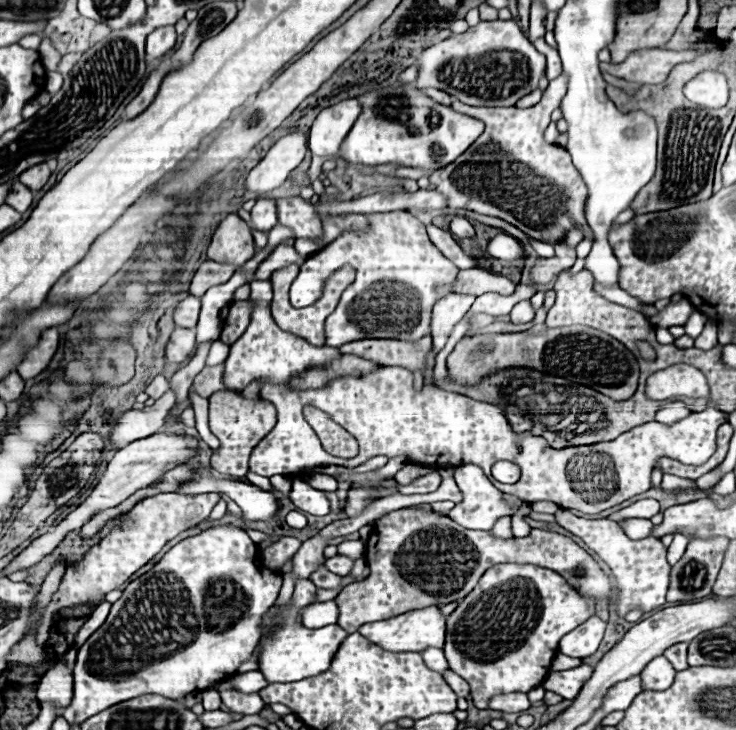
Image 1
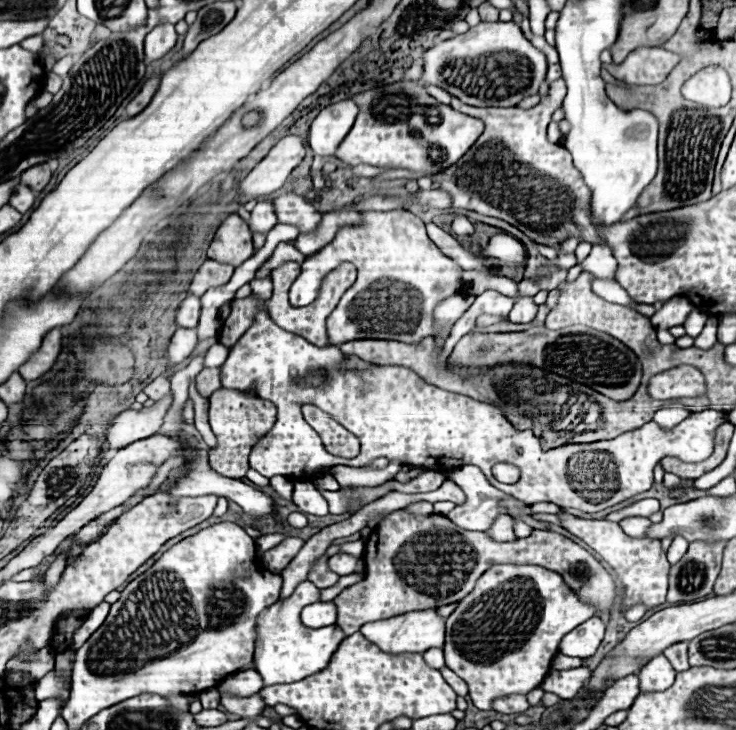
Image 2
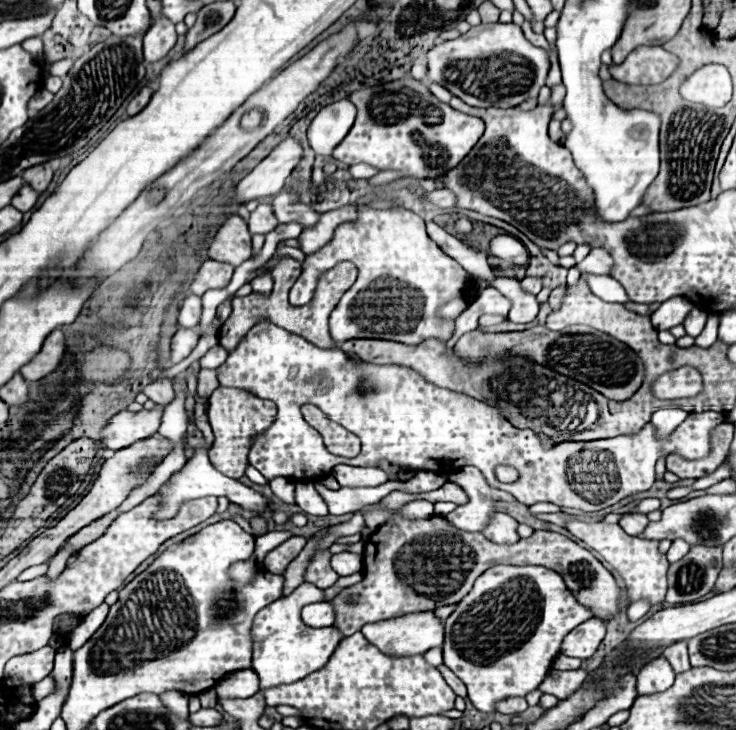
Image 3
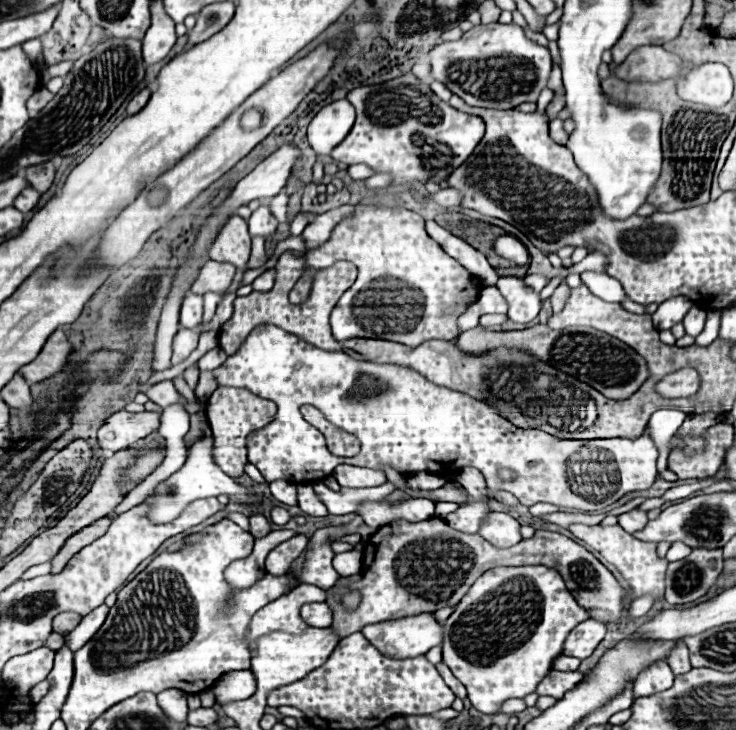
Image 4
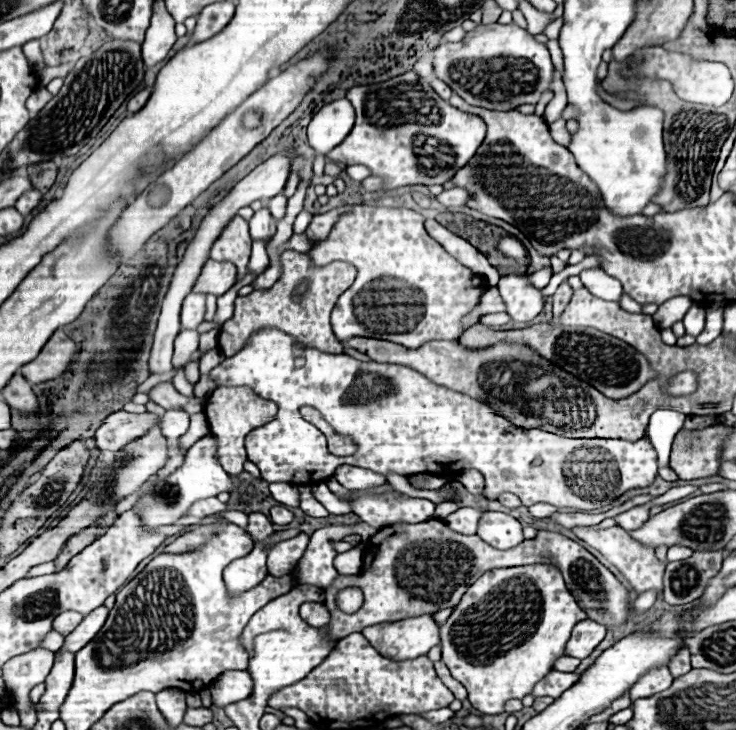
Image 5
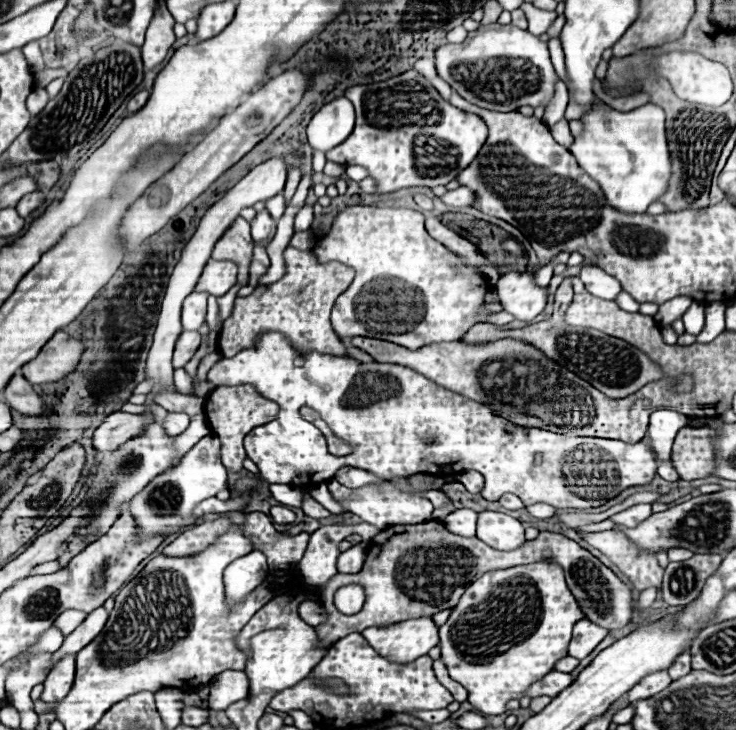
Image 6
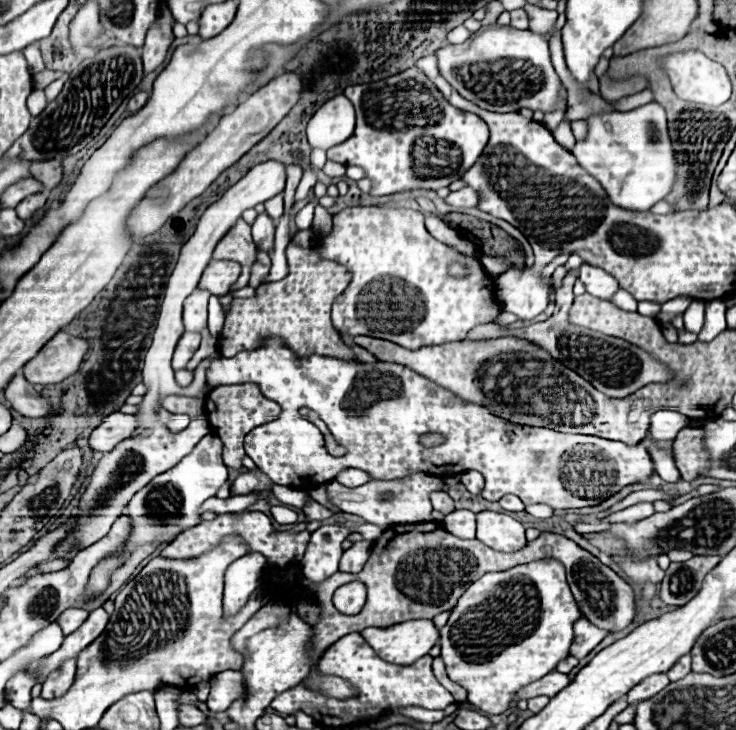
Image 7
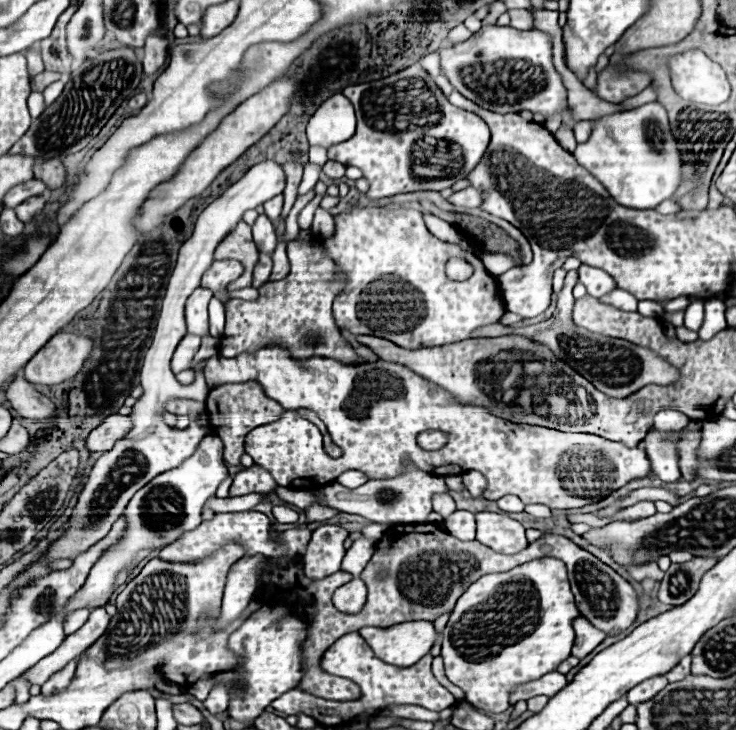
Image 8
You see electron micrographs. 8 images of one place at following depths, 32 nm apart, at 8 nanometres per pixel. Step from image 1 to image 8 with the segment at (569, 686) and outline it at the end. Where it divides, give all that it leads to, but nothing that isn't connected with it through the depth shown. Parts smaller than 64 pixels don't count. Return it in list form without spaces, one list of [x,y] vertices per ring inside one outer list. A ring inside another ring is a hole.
[[[550,672],[538,680],[530,680],[518,688],[514,688],[510,692],[510,704],[516,704],[518,700],[528,700],[534,696],[548,696],[552,698],[554,694],[558,694],[564,686],[568,684],[566,676],[560,672]]]

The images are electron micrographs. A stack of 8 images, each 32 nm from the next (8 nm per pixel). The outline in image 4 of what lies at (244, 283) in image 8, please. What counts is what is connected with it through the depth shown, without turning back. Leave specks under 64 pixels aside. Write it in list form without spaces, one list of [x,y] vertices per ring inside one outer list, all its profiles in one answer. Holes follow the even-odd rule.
[[[232,216],[212,242],[208,256],[218,262],[230,262],[236,268],[244,268],[250,258],[250,234],[248,224],[240,216]]]

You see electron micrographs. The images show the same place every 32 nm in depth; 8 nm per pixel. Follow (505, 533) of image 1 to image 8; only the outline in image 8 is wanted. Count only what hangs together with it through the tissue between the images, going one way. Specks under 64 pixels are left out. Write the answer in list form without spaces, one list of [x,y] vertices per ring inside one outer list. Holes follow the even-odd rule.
[[[496,512],[476,514],[476,540],[502,554],[518,554],[528,548],[524,526]]]

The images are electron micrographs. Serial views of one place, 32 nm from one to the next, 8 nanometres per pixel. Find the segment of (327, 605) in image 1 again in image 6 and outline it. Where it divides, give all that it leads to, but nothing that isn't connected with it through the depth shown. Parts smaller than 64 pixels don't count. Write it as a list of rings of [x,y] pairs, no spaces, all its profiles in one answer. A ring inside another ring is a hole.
[[[306,600],[298,606],[298,614],[300,618],[310,624],[310,626],[316,626],[316,624],[322,624],[322,618],[324,618],[324,608],[318,604],[318,602],[312,602],[312,600]]]

